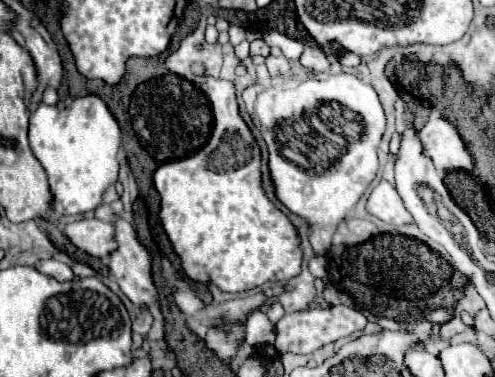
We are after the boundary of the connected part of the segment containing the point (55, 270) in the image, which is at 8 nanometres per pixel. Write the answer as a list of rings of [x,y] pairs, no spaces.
[[[39,260],[39,262],[35,264],[35,268],[37,268],[39,272],[43,272],[43,274],[55,278],[57,282],[73,280],[73,270],[71,270],[67,264],[59,262],[59,260]]]

